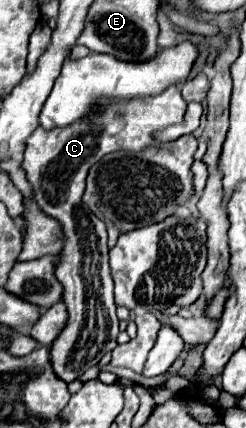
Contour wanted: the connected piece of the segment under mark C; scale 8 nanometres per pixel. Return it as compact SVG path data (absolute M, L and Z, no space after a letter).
M170 86L160 96L152 96L152 100L108 104L108 108L102 108L100 112L94 112L86 120L80 120L68 128L44 130L38 126L26 142L22 168L34 190L36 204L42 208L42 212L56 218L66 234L66 244L60 252L62 258L56 276L64 284L62 300L68 304L70 318L50 348L54 372L64 382L80 378L90 366L98 364L104 354L118 346L118 318L108 268L106 226L82 206L86 174L108 152L140 152L142 148L150 146L160 148L162 142L158 142L154 134L168 126L184 124L184 114L186 102L180 94L180 88Z

